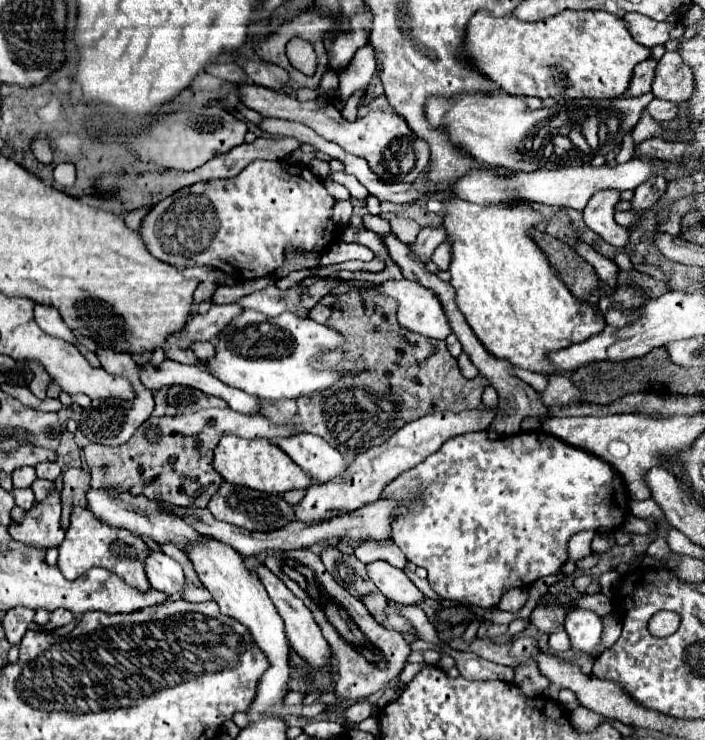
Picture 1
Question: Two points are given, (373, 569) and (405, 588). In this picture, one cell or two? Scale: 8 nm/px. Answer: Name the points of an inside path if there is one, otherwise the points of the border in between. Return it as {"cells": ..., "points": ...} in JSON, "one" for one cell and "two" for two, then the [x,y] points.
{"cells":"one","points":[[389,579]]}

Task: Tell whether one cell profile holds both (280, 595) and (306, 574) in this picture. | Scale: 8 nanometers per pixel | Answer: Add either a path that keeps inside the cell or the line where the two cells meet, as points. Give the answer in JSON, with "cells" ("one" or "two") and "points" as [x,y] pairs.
{"cells":"two","points":[[264,564],[311,611],[333,655]]}

